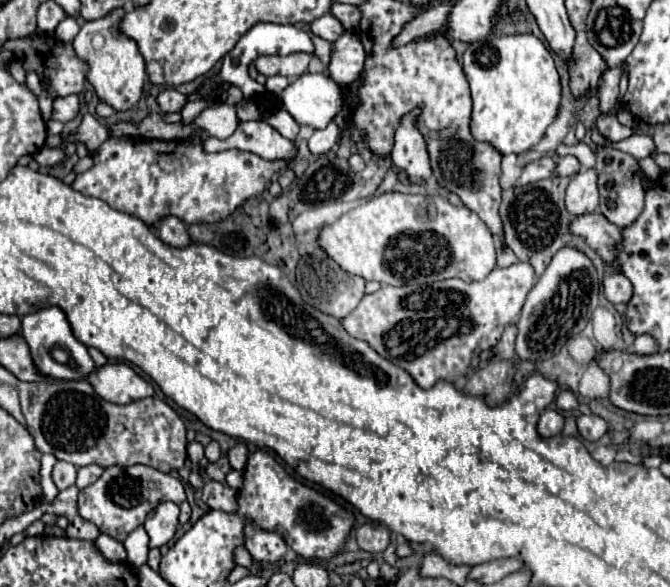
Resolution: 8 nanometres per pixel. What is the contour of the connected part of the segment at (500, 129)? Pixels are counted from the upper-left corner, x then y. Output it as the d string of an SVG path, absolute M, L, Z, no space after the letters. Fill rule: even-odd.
M532 34L492 36L486 40L470 42L462 60L474 102L472 122L470 122L472 136L480 142L492 144L500 154L520 154L536 146L542 140L546 128L554 122L562 96L560 76L548 48Z

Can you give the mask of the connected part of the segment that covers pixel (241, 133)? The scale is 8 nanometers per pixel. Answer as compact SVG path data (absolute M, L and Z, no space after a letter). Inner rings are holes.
M250 120L250 122L240 122L236 132L226 138L226 140L218 140L218 138L208 138L204 142L204 150L206 152L222 152L222 150L230 150L230 148L238 148L238 150L248 150L254 152L266 160L292 160L296 154L296 148L292 144L292 140L284 138L278 130L274 130L272 126L268 126L264 120Z

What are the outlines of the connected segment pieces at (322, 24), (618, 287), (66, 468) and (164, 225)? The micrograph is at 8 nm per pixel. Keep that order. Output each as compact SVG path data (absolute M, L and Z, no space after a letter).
M326 14L326 16L318 18L318 20L314 20L310 26L312 26L314 34L318 34L320 38L324 38L328 42L336 42L346 32L344 26L340 24L340 20L334 18L332 14Z
M610 274L604 278L604 294L612 304L628 302L632 298L632 284L624 274Z
M56 462L54 470L52 470L52 480L60 490L72 486L76 482L76 466L68 464L68 462Z
M168 216L166 220L156 224L156 232L160 236L160 240L168 246L174 248L184 248L190 244L190 236L186 232L186 224L174 216Z

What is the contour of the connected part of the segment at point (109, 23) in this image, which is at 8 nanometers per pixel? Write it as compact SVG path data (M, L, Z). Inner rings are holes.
M116 8L112 10L108 16L98 18L98 20L88 20L86 24L82 24L78 36L74 38L74 52L88 62L90 72L88 72L88 82L94 86L96 94L100 100L104 100L106 104L110 104L114 110L128 110L132 108L140 96L142 96L142 84L146 80L146 64L144 58L136 46L136 42L132 38L128 38L126 34L120 32L120 20L124 18L126 10L124 8ZM94 34L102 34L104 36L104 46L100 50L92 48L92 36Z

